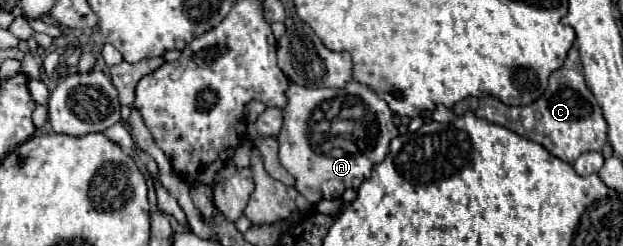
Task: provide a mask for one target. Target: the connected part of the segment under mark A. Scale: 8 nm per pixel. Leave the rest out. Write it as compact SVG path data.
M290 83L286 89L288 103L284 107L284 127L278 135L282 167L298 181L298 191L310 201L340 199L346 189L358 189L364 179L370 177L372 167L382 163L390 151L390 141L398 135L392 123L392 111L384 99L380 99L370 87L362 83L348 83L344 89L308 89Z

